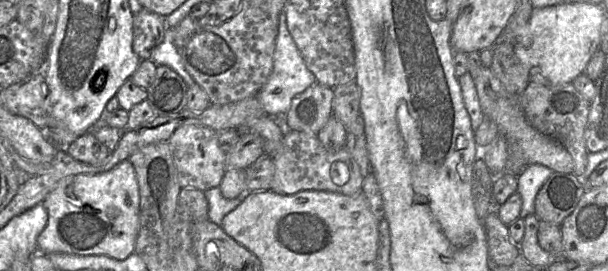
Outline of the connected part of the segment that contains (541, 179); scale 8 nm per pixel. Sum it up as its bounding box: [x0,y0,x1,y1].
[517,164,554,218]

